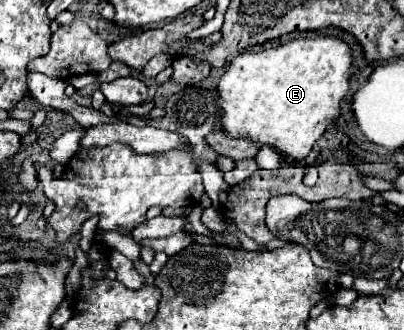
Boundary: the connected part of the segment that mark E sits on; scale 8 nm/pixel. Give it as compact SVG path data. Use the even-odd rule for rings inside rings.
M323 34L235 56L217 86L225 132L233 138L247 136L257 144L269 144L303 160L327 124L339 118L339 104L349 92L351 62L351 46L337 36Z

